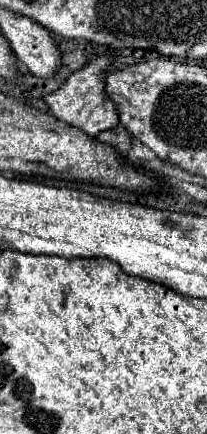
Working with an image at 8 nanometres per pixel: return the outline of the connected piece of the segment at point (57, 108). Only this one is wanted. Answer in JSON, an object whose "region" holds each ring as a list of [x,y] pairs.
{"region":[[[92,55],[84,69],[70,75],[70,79],[60,89],[56,89],[44,97],[44,103],[48,105],[48,113],[52,113],[60,121],[66,121],[66,123],[82,129],[90,137],[98,137],[98,133],[116,127],[120,123],[118,113],[114,109],[114,103],[104,93],[104,69],[108,65],[110,63],[108,63],[106,55]]]}

